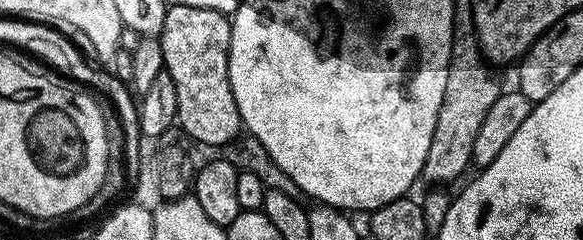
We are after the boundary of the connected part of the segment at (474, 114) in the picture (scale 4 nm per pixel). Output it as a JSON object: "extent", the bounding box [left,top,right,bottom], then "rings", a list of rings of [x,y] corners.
{"extent":[420,33,499,184],"rings":[[[459,33],[450,51],[448,84],[444,88],[444,100],[440,104],[432,144],[428,144],[428,156],[424,156],[420,175],[423,183],[425,181],[436,182],[432,184],[454,182],[466,169],[471,169],[476,132],[480,132],[480,124],[484,124],[484,116],[488,116],[488,108],[496,104],[499,96],[497,89],[490,90],[489,80],[482,75],[484,60],[480,55],[477,37],[467,34]]]}

